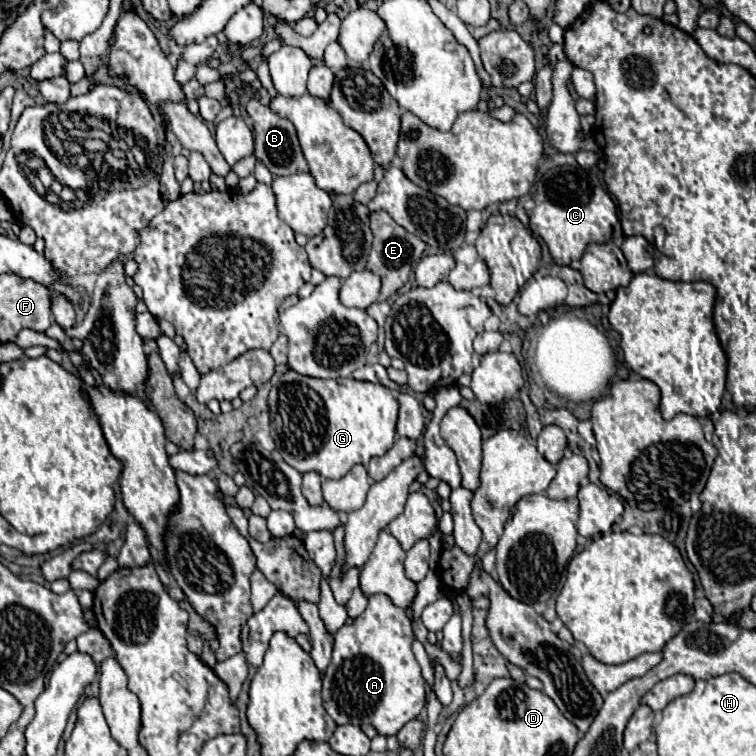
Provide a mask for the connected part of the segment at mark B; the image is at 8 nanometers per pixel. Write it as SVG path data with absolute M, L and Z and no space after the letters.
M250 98L246 104L246 112L252 120L254 126L254 156L256 160L274 174L274 176L288 176L288 174L296 174L296 172L308 172L308 164L302 156L300 144L298 144L298 136L296 136L296 128L290 120L278 116L270 106L260 104L258 98Z

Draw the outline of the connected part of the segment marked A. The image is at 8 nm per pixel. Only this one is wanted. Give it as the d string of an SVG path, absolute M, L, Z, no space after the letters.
M376 594L368 600L368 608L352 626L342 626L334 636L332 660L322 678L324 708L336 724L372 724L380 736L396 736L398 730L416 720L426 704L426 680L412 652L412 624L404 610L394 606L388 596Z

